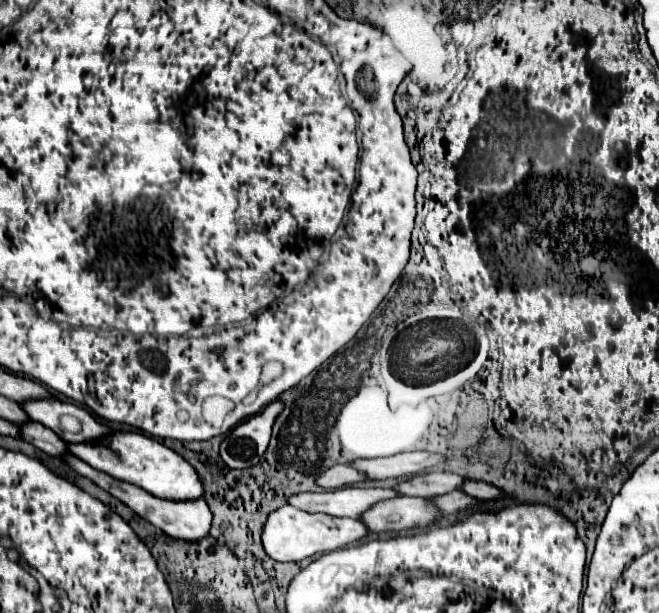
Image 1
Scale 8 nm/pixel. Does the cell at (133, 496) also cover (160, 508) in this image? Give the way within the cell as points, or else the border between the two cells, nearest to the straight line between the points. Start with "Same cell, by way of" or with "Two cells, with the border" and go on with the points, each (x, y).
Same cell, by way of (147, 500)

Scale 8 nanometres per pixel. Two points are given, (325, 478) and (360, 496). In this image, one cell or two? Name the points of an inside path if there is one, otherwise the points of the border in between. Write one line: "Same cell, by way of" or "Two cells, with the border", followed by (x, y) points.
Two cells, with the border (322, 490), (334, 490), (347, 486), (370, 484)

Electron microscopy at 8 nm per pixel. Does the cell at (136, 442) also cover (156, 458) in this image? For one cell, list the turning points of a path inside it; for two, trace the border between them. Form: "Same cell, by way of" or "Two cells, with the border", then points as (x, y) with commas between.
Same cell, by way of (147, 449)

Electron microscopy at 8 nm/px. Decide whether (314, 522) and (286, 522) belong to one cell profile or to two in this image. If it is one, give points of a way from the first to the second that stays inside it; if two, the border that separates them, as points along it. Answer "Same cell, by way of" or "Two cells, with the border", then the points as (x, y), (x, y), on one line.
Same cell, by way of (300, 523)

